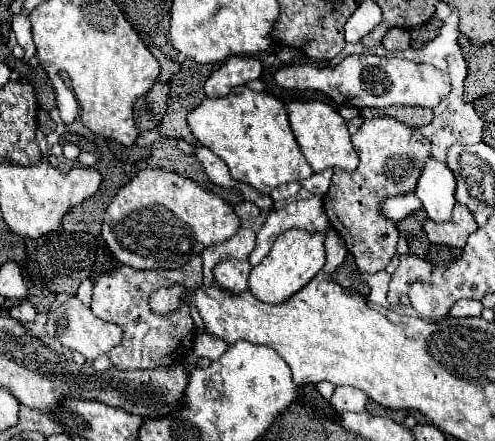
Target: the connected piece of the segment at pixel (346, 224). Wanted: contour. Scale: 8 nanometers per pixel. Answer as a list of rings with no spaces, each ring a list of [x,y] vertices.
[[[393,118],[365,120],[351,142],[359,154],[359,166],[355,172],[335,170],[331,188],[323,198],[323,208],[329,216],[329,224],[355,256],[359,270],[373,274],[385,270],[385,266],[397,256],[399,242],[399,232],[393,220],[385,218],[381,204],[387,198],[415,192],[421,170],[431,158],[431,144],[419,130]]]

